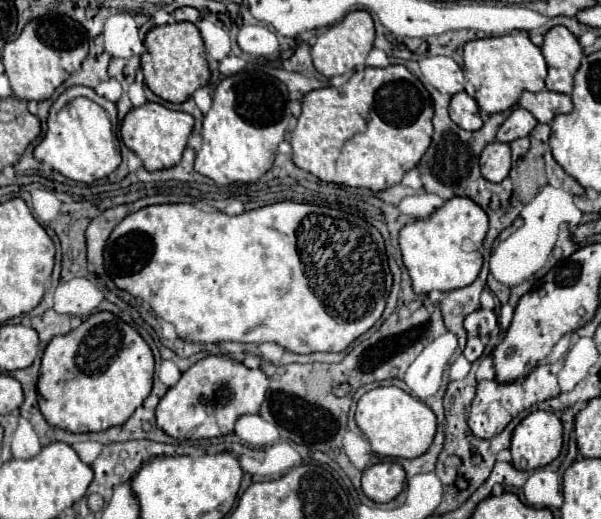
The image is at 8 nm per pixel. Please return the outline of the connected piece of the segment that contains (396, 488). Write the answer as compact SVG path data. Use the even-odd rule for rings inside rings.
M377 463L363 471L361 489L375 503L389 503L405 485L405 471L397 463Z

